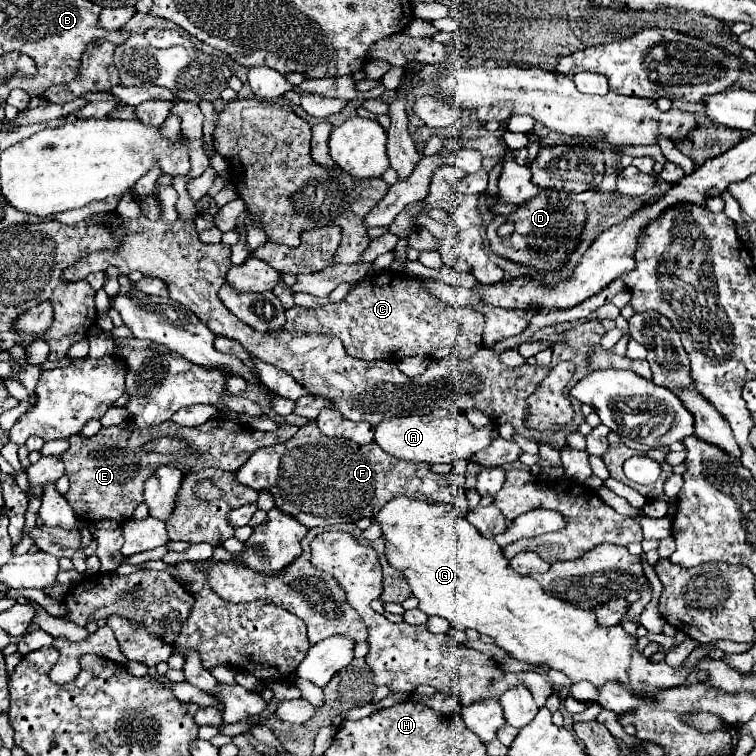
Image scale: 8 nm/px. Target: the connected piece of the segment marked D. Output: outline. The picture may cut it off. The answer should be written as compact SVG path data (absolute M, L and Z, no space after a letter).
M551 190L551 192L539 192L537 196L519 204L517 210L507 216L507 220L515 224L515 234L511 238L507 240L497 238L495 234L497 230L487 230L485 234L495 256L523 264L537 272L547 272L561 268L567 262L569 254L575 252L587 222L587 208L583 202L575 202L565 192Z

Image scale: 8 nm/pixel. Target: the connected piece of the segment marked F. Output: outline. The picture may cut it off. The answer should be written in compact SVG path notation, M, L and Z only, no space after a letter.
M305 424L297 430L293 438L289 438L283 444L275 444L269 448L257 450L249 462L242 466L236 473L237 482L243 486L249 486L253 490L267 490L275 498L275 506L299 520L307 528L315 526L335 526L345 522L357 522L365 516L375 516L389 500L397 496L417 498L423 502L441 502L451 504L459 514L467 514L469 502L465 496L465 476L457 474L435 474L429 470L429 464L425 462L407 462L399 460L387 452L383 452L375 442L361 446L345 438L329 438L321 434L317 424Z

